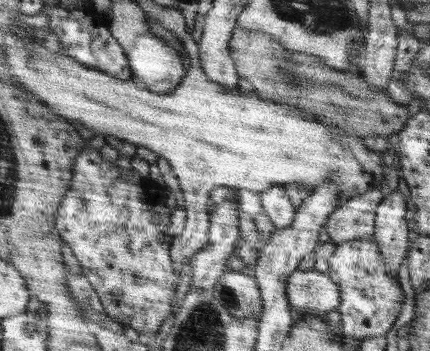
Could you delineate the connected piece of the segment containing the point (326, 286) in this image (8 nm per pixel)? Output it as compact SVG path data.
M296 270L291 273L286 293L289 304L309 314L324 314L334 310L340 303L338 286L328 277L327 272L317 270Z

